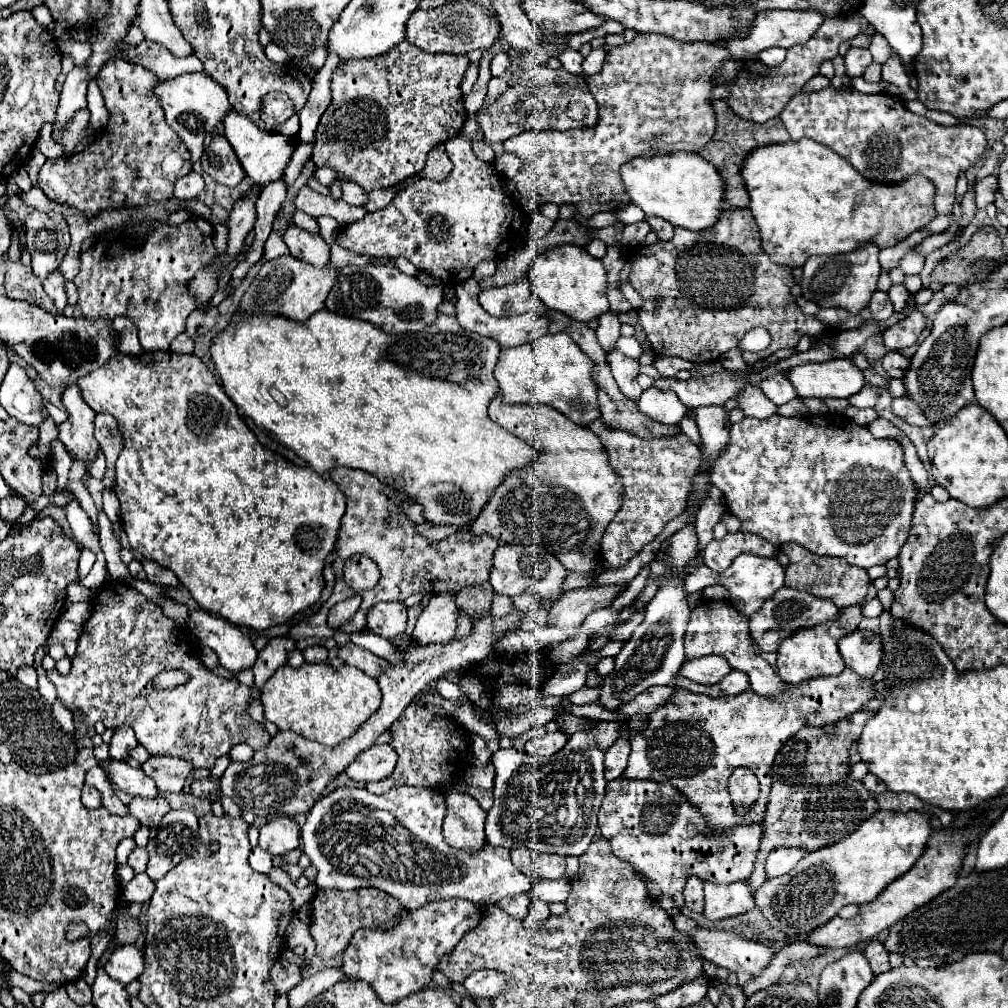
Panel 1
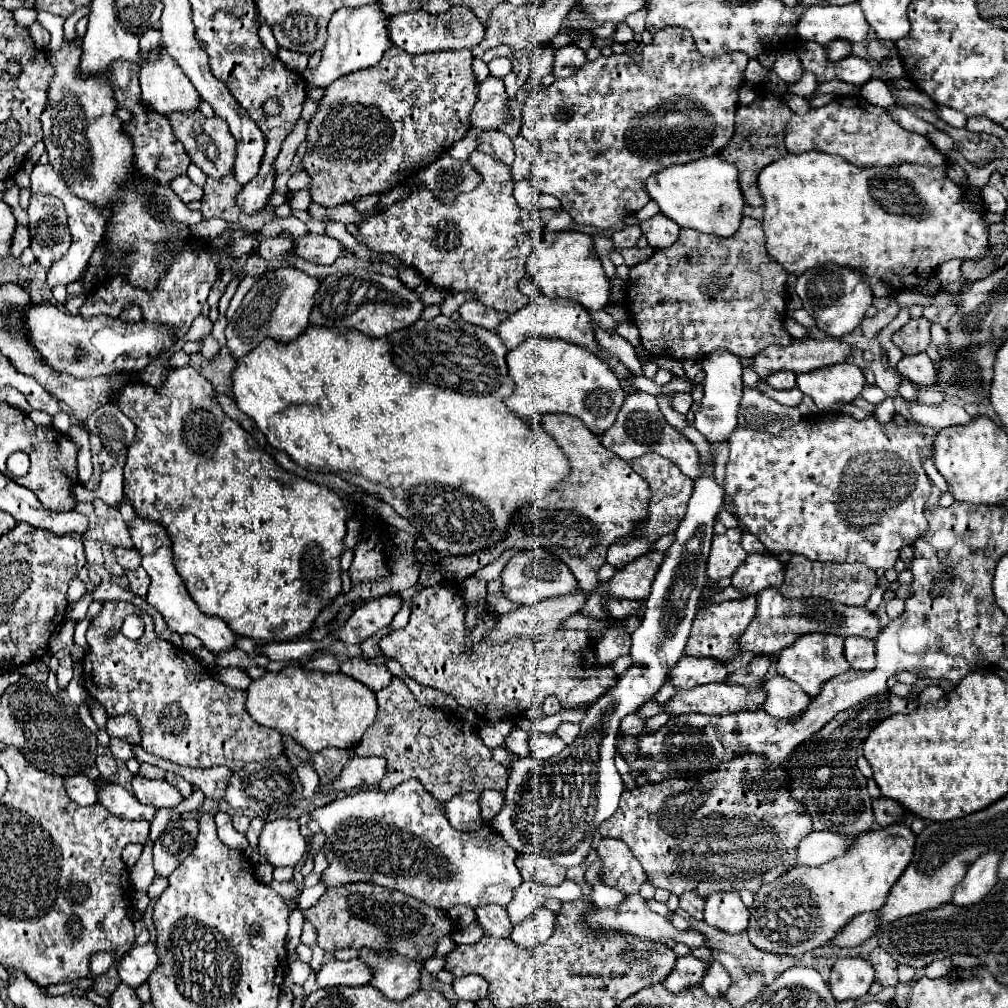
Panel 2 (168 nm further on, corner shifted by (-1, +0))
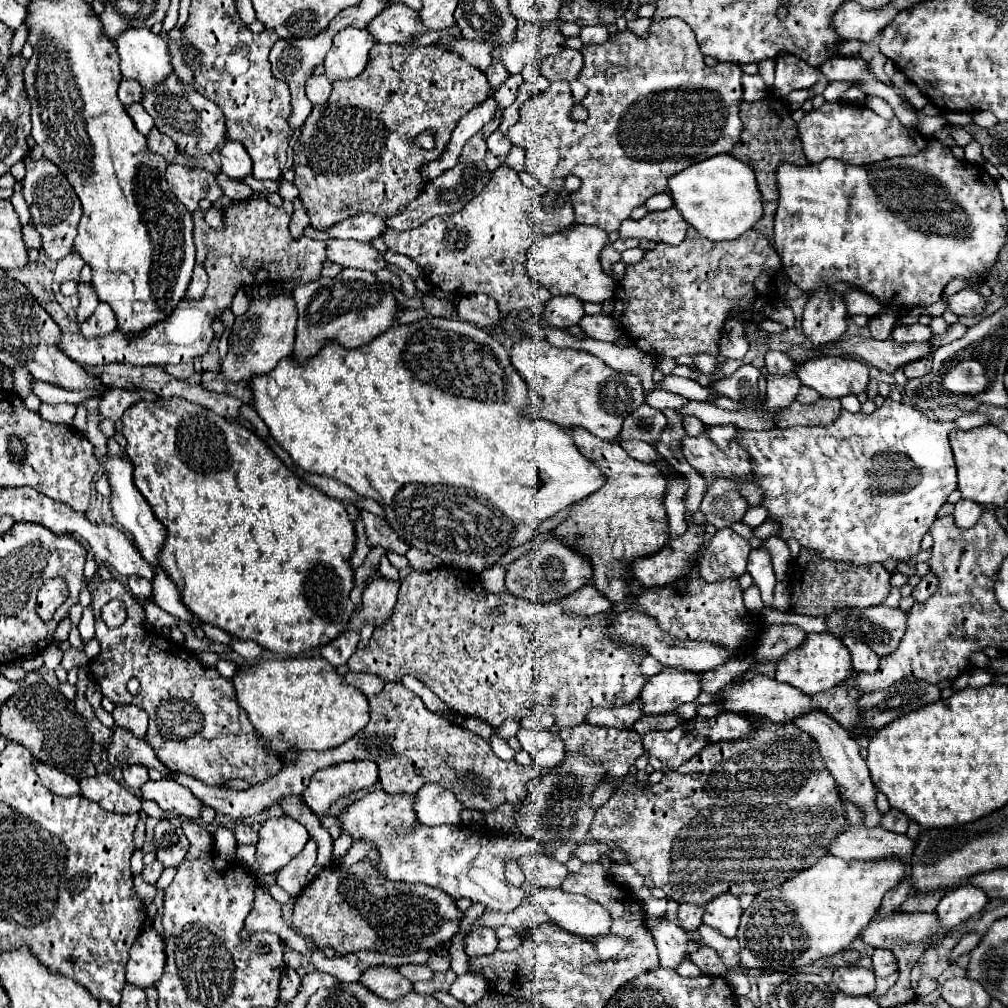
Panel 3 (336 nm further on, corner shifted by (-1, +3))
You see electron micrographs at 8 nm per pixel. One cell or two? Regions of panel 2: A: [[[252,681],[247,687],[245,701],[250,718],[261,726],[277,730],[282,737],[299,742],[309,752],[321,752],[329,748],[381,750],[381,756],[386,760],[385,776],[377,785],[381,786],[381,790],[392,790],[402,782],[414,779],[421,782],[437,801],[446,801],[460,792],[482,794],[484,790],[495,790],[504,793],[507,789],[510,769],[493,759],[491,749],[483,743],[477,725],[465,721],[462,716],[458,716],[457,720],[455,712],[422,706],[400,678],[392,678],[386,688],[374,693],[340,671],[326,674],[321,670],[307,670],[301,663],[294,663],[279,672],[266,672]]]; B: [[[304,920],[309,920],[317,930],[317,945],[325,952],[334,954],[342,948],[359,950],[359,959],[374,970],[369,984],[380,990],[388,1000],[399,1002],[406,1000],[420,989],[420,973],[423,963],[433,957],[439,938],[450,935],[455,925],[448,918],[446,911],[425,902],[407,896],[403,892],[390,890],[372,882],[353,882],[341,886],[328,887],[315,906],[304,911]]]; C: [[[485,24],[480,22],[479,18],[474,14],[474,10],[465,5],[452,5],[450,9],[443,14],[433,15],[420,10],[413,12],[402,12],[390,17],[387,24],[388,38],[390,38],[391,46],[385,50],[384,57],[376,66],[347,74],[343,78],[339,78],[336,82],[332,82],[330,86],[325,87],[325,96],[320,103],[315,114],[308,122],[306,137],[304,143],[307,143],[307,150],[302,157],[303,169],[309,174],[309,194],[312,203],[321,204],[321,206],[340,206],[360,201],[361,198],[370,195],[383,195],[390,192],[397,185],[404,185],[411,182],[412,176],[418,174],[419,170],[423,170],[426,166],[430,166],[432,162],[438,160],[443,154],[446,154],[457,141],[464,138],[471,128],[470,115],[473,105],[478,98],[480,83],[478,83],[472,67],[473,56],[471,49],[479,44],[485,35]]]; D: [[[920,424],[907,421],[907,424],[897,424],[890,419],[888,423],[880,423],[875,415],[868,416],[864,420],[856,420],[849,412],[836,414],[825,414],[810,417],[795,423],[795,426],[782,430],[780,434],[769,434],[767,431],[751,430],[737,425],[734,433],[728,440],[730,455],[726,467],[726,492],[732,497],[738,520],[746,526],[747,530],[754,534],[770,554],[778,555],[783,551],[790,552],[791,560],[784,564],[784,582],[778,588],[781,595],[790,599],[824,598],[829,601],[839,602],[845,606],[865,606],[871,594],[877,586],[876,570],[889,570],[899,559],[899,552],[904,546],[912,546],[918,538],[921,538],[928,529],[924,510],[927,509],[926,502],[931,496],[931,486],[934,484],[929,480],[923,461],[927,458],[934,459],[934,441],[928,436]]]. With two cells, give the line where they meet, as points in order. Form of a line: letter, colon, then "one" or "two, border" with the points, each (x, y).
A: two, border (375, 693), (377, 711), (374, 721), (362, 734), (355, 747)
B: two, border (359, 950), (369, 947), (382, 953), (395, 952), (421, 963)
C: two, border (391, 45), (417, 54), (441, 49), (470, 50)
D: two, border (792, 555), (801, 553), (819, 561), (858, 561), (874, 571)

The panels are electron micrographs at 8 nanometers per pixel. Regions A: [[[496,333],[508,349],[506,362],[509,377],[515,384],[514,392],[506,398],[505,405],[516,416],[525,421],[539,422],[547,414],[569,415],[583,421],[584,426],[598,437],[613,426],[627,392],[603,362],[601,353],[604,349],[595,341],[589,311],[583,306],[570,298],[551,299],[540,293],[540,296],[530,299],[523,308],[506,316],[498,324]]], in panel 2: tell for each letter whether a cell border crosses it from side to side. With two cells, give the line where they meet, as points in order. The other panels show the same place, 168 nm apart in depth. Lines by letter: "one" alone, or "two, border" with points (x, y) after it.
A: two, border (508, 351), (526, 339), (539, 336), (570, 341), (600, 356)

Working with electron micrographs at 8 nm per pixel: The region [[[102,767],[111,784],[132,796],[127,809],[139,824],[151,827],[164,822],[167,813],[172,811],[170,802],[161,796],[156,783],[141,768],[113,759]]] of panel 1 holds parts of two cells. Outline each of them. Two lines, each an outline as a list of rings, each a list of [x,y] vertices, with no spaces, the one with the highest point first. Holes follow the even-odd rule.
[[[110,760],[102,766],[111,784],[118,790],[135,797],[155,798],[159,796],[156,783],[141,768],[133,768],[125,761]]]
[[[161,794],[155,798],[135,797],[127,809],[139,824],[148,827],[164,822],[167,813],[172,811],[170,802]]]

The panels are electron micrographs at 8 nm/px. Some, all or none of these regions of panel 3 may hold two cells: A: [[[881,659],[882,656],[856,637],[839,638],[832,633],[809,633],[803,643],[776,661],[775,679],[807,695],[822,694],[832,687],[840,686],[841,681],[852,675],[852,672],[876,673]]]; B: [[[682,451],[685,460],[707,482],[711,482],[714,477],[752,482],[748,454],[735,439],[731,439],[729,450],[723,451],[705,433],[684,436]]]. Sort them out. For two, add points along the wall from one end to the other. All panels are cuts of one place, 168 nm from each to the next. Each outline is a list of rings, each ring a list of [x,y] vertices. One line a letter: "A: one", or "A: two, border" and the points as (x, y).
A: two, border (842, 638), (842, 643), (850, 655), (854, 671)
B: one

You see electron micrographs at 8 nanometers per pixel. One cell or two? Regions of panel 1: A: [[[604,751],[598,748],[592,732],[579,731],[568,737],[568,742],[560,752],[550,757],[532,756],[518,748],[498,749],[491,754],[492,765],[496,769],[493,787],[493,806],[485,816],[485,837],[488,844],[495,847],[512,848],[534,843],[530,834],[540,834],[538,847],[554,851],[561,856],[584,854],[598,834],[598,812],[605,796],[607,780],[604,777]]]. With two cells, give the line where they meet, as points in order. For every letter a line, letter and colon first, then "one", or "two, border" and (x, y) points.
A: one

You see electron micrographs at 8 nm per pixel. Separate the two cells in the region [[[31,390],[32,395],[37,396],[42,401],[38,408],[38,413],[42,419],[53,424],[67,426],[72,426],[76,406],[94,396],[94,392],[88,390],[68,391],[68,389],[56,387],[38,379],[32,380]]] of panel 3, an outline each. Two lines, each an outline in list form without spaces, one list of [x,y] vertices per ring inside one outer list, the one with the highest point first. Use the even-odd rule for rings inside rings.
[[[38,379],[32,380],[31,390],[32,395],[37,396],[42,403],[49,405],[72,404],[77,406],[94,396],[94,392],[88,390],[68,391],[68,389],[56,387]]]
[[[42,403],[38,408],[38,413],[42,419],[48,420],[53,424],[62,424],[72,426],[76,412],[76,405],[72,404],[59,404],[49,405]]]

